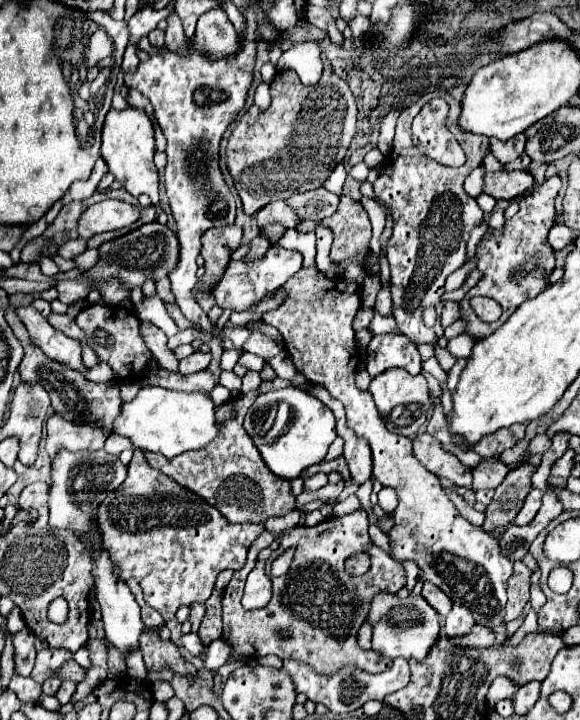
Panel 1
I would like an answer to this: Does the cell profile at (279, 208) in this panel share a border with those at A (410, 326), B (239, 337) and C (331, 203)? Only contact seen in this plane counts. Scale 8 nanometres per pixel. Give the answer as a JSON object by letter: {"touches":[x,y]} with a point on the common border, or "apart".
{"A":"apart","B":"apart","C":{"touches":[292,209]}}

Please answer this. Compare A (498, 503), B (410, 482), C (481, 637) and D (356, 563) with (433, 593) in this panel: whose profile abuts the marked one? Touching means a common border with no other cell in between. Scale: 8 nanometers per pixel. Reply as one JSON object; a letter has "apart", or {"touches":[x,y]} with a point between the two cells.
{"A":"apart","B":{"touches":[441,590]},"C":"apart","D":"apart"}

